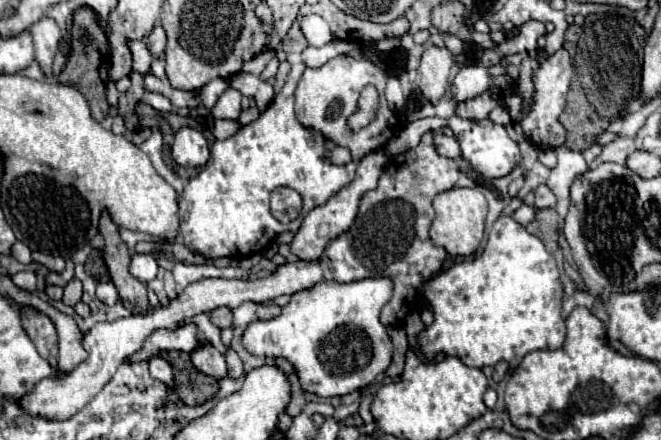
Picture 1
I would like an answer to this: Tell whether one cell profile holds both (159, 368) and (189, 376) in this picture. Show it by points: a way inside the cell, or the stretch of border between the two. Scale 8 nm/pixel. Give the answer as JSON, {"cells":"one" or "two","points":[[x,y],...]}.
{"cells":"two","points":[[161,356],[164,357],[168,362],[170,362],[173,368],[174,383],[173,386],[170,388]]}

